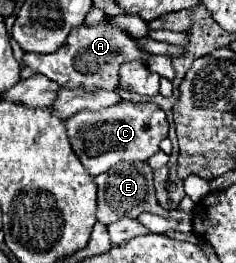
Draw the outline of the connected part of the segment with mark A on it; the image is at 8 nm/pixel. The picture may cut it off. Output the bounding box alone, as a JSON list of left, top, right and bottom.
[24,20,174,92]

